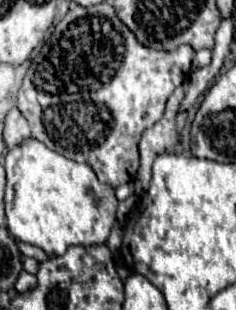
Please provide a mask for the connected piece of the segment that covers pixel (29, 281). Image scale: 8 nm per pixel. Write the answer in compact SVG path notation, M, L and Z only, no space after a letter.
M22 272L18 282L16 282L16 290L18 292L26 292L28 288L36 288L36 276L28 274L28 272Z

